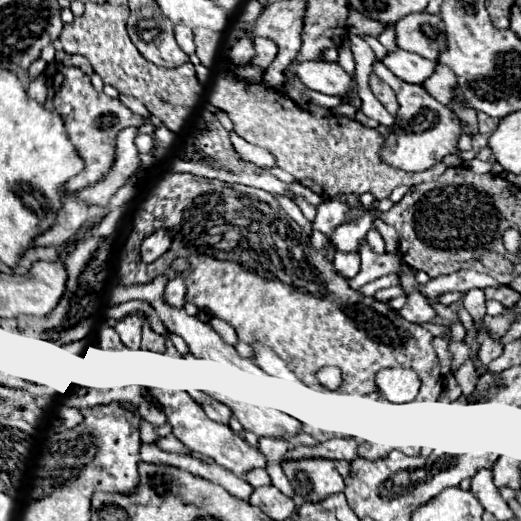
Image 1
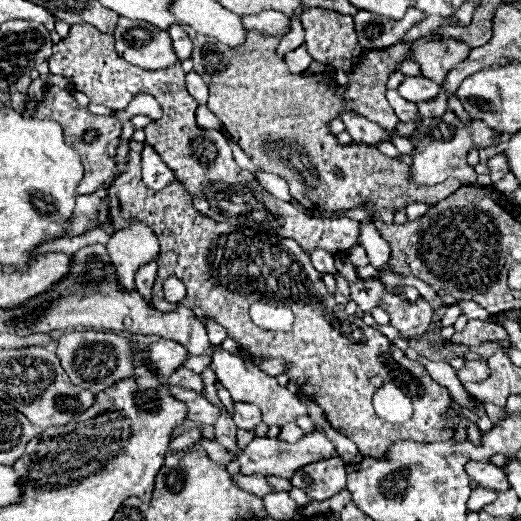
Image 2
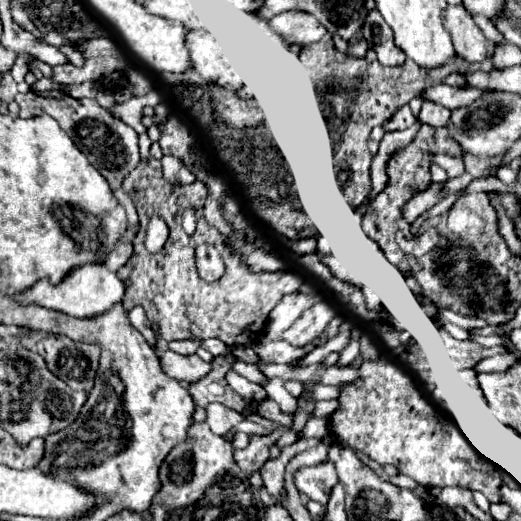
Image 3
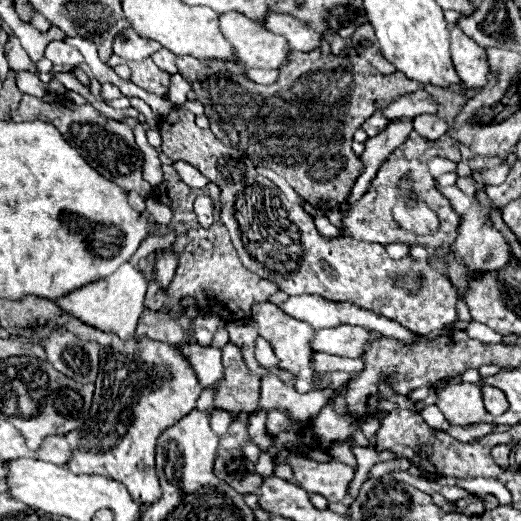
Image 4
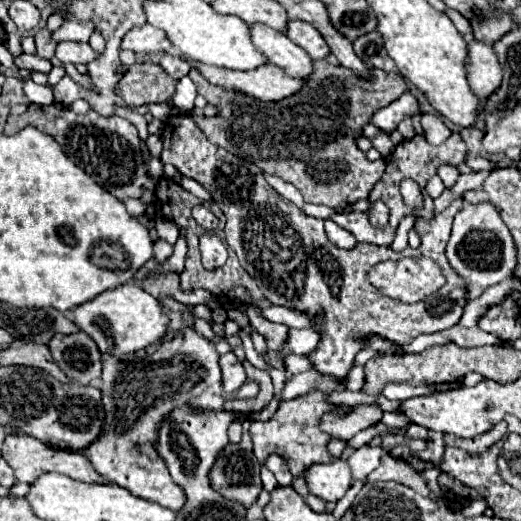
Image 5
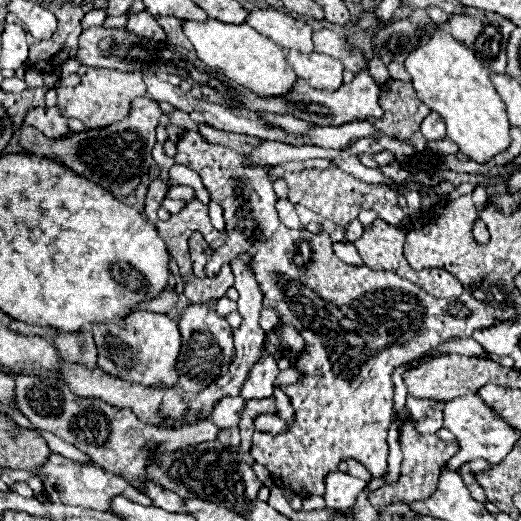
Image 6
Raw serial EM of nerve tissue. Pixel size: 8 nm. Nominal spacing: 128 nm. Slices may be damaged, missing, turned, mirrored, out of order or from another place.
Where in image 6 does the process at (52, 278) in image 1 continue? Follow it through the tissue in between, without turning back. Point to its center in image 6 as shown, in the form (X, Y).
(146, 352)

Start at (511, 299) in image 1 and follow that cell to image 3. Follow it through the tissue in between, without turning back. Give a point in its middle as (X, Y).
(422, 364)

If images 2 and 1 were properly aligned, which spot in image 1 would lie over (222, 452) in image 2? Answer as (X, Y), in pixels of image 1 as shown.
(210, 454)

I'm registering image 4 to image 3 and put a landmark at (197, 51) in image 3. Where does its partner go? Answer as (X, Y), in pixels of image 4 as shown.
(214, 27)

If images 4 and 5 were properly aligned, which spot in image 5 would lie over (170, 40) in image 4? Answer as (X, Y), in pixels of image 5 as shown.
(183, 37)

